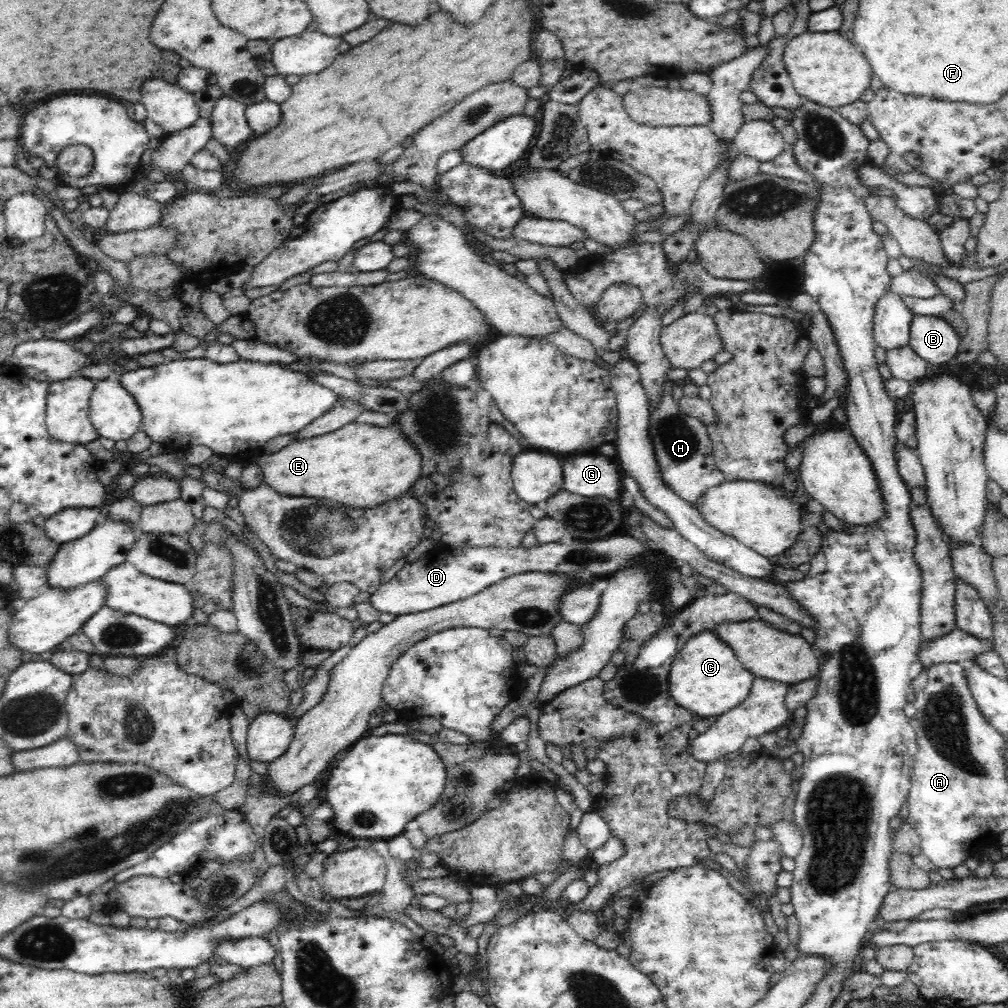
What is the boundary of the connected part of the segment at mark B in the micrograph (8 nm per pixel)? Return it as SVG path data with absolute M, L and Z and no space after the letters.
M913 315L909 346L930 366L942 366L957 358L960 337L944 318Z

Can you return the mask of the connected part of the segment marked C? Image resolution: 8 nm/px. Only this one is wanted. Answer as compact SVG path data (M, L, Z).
M702 631L688 638L676 653L668 675L669 693L678 705L699 717L719 717L750 694L755 677L716 633Z

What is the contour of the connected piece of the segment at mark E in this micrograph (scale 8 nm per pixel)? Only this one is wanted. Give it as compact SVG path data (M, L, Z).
M361 420L350 422L346 426L332 432L324 434L320 438L298 439L282 448L280 452L252 457L249 462L257 464L264 473L263 482L280 494L290 494L292 496L310 496L310 498L330 498L334 502L352 506L352 508L372 508L378 504L388 502L388 498L396 498L404 494L412 484L416 483L423 473L422 460L418 450L404 440L402 434L392 428L382 428L372 426Z

